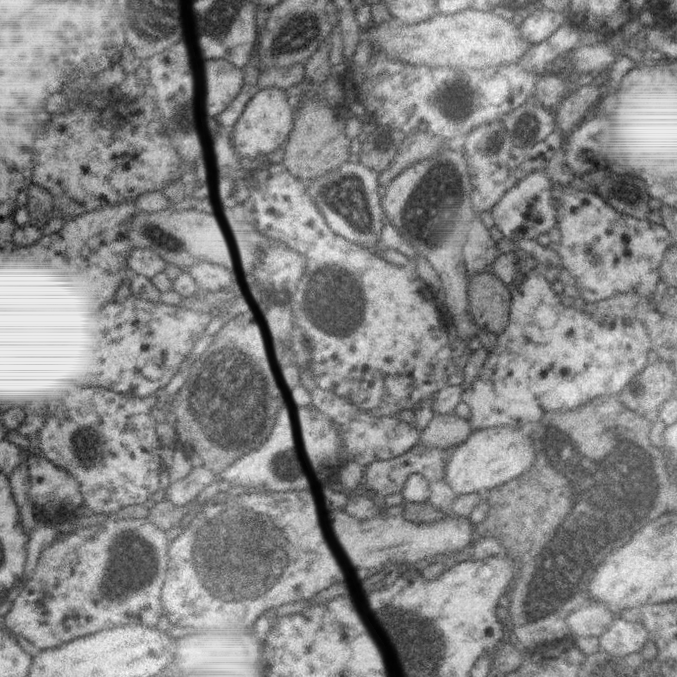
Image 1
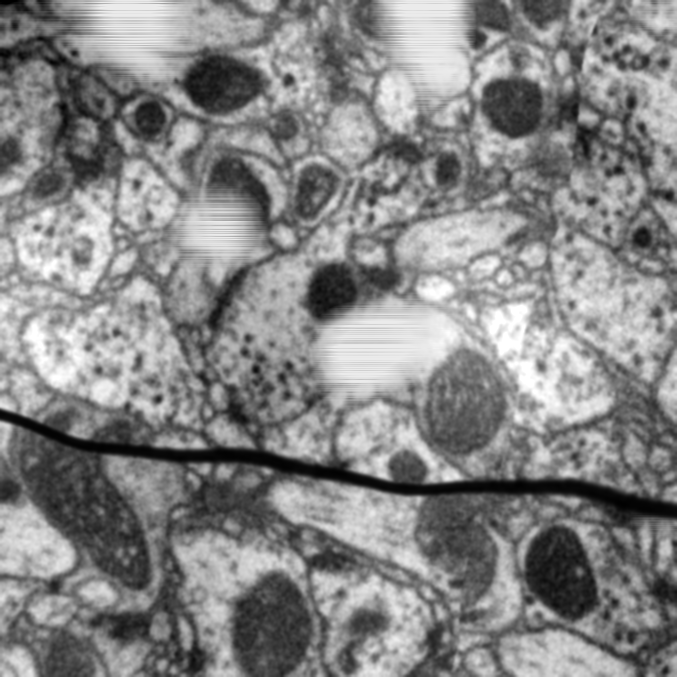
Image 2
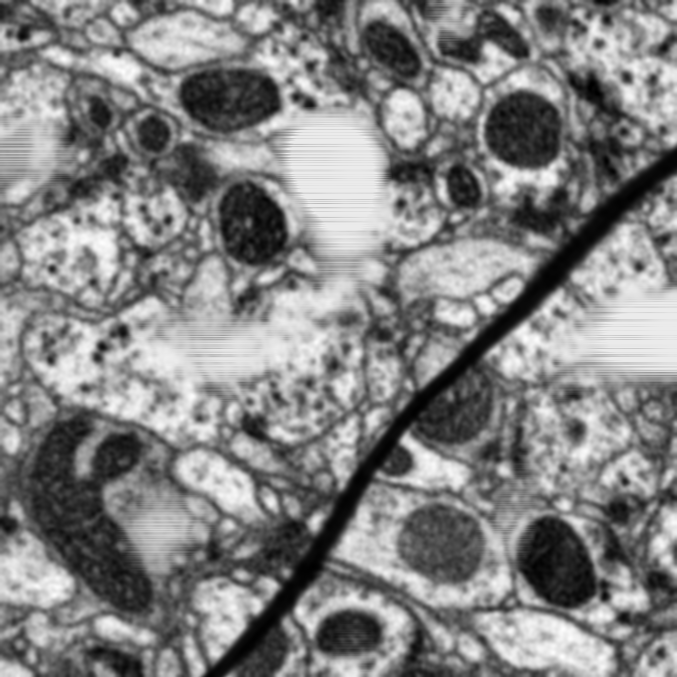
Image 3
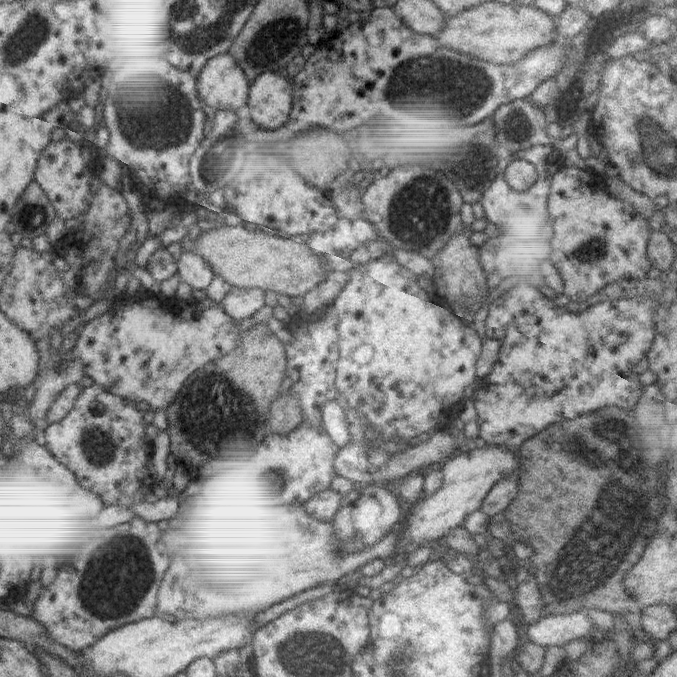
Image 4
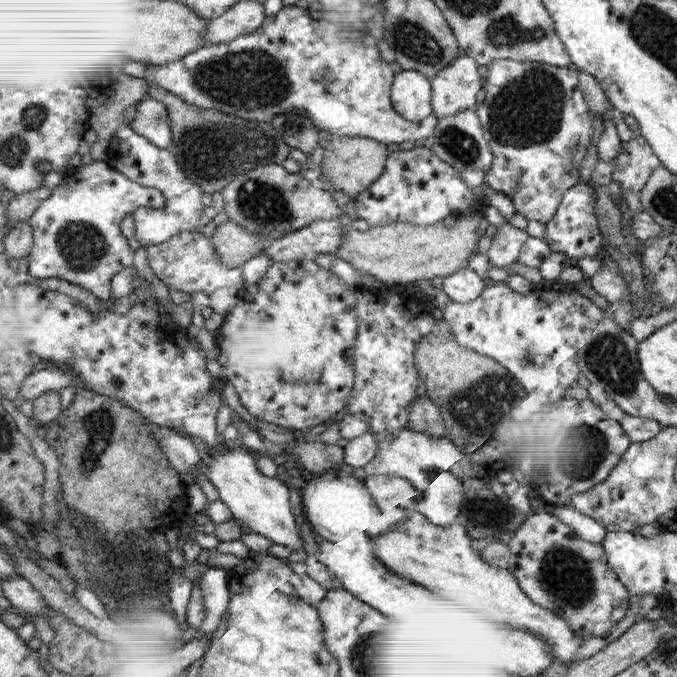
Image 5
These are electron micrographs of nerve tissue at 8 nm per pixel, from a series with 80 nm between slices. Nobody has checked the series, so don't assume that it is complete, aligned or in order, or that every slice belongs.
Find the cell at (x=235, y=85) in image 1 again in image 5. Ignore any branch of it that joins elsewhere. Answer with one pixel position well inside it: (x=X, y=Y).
(x=456, y=88)

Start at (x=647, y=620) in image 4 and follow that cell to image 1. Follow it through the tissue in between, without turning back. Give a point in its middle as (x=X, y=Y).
(x=623, y=638)

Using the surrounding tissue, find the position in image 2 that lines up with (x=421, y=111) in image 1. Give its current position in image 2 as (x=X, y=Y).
(x=251, y=98)

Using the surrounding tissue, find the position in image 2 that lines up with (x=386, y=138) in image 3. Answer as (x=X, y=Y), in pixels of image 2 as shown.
(x=379, y=117)

